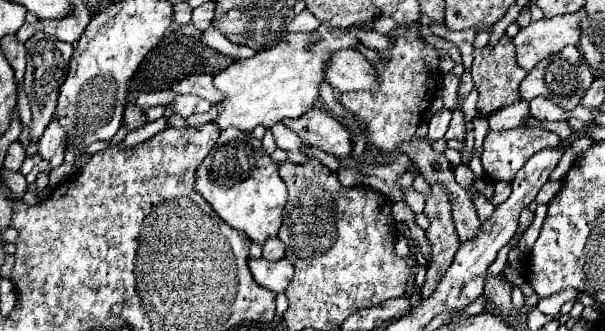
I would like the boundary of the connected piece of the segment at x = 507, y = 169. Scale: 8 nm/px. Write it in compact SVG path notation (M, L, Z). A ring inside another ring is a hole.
M519 126L515 130L493 130L485 136L483 142L483 154L481 154L481 162L483 168L487 172L487 176L491 181L512 181L518 172L531 156L537 154L541 148L553 148L557 146L561 140L559 136L553 132L543 130L543 128L531 128L531 126Z

